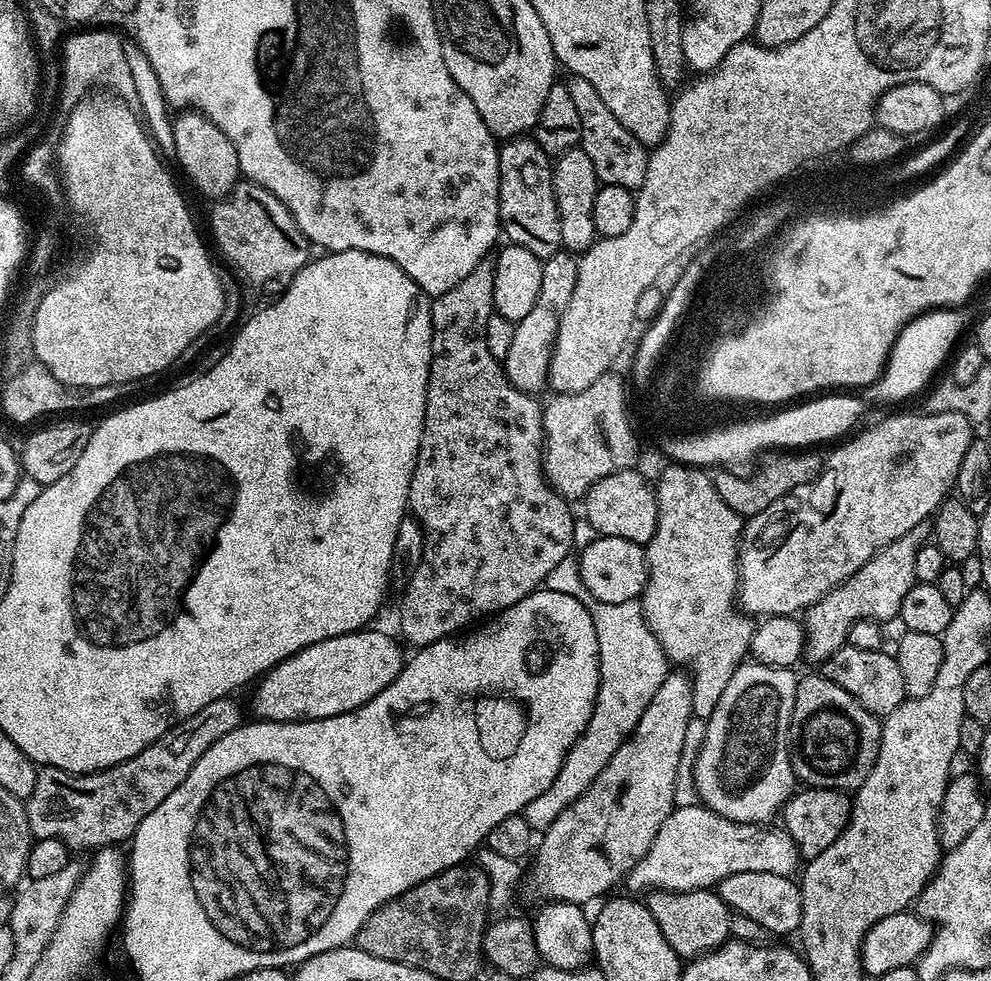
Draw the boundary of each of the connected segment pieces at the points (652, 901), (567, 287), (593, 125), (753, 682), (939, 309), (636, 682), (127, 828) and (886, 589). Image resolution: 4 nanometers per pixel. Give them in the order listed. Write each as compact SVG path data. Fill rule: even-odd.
M706 888L689 892L652 890L647 893L646 903L650 914L654 914L654 922L658 922L658 930L662 930L662 938L670 942L670 950L674 950L681 961L694 960L721 948L730 939L730 910L722 902L719 891Z
M567 250L555 252L542 263L542 286L538 290L538 302L526 318L515 321L516 329L510 346L510 354L502 361L504 372L518 390L529 394L540 394L549 387L548 371L552 362L552 347L556 345L556 335L560 325L560 312L570 306L574 286L578 282L578 260Z
M572 76L567 81L567 85L570 90L570 98L573 99L574 106L578 109L578 119L582 121L582 138L580 139L579 148L586 150L590 162L594 162L596 177L600 179L601 184L626 186L633 190L640 189L646 178L646 166L650 155L649 149L640 144L638 138L634 138L634 134L630 134L630 130L626 130L626 126L622 126L622 122L618 122L618 118L614 118L614 114L610 114L610 109L606 106L606 102L602 102L598 90L594 90L594 86L590 82L586 82L586 78Z
M755 662L739 664L714 714L703 725L704 741L692 768L699 803L739 824L762 824L777 819L784 803L797 791L792 769L790 729L797 673Z
M964 292L960 300L944 300L944 304L924 304L920 312L912 312L900 328L896 328L896 336L892 336L892 344L888 344L890 352L884 352L884 360L880 360L880 368L876 368L876 381L863 385L862 396L865 401L871 400L904 400L912 396L936 371L940 363L947 361L957 347L956 339L964 327L971 325L973 292Z
M572 558L558 562L558 566L546 574L543 587L558 590L558 594L570 594L586 606L594 622L594 634L598 638L600 685L590 722L574 746L570 746L562 762L562 770L558 770L558 778L554 778L552 785L542 790L534 802L524 807L522 815L536 834L544 833L554 818L558 818L558 814L562 814L562 810L573 804L591 786L594 778L598 778L606 762L614 758L618 746L622 746L634 726L638 726L638 718L642 718L646 706L650 706L650 698L654 698L658 686L662 686L670 671L668 655L662 650L658 638L654 638L639 600L598 602L598 598L594 598L590 590L582 586L579 563Z
M236 698L215 700L210 706L202 706L196 716L174 725L162 738L134 754L134 758L101 772L79 776L66 770L41 767L36 773L34 794L26 801L33 837L59 838L70 850L99 850L119 845L119 840L131 841L142 818L182 786L194 762L198 762L218 738L230 734L230 730L240 727L241 723L240 704Z
M925 522L914 526L902 538L890 542L890 546L880 548L878 554L862 566L850 578L846 578L837 586L832 588L818 602L814 602L803 613L802 623L804 625L804 654L803 659L809 660L816 666L823 665L834 650L848 643L850 626L859 620L889 620L900 615L900 607L911 590L913 584L917 583L914 574L914 557L923 544L929 543L932 535L931 523Z

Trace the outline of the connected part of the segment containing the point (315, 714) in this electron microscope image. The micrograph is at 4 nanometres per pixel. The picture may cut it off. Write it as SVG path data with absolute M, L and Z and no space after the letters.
M361 630L358 632L351 632L350 634L335 636L334 638L326 638L322 642L314 642L314 646L306 646L298 654L286 658L280 664L275 664L269 672L264 673L264 675L260 677L258 683L251 689L251 692L253 691L253 717L255 717L256 720L282 720L285 722L291 722L294 720L321 720L322 718L330 718L331 716L337 716L338 714L346 714L350 710L354 710L358 706L370 702L370 698L382 694L382 690L386 690L386 686L390 686L390 682L394 682L394 678L398 678L398 674L404 669L406 656L405 653L400 653L399 646L396 645L386 633L372 631L373 630Z

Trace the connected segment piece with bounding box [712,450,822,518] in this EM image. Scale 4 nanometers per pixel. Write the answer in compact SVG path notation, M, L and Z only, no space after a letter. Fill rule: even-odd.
M780 450L769 455L768 461L753 476L739 476L736 470L720 470L712 476L718 495L730 510L742 517L750 517L766 510L770 502L778 502L787 492L803 484L811 484L820 474L821 457L816 457L812 450Z

